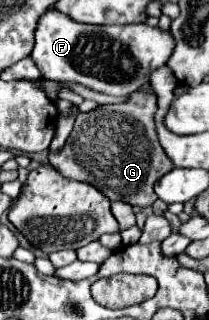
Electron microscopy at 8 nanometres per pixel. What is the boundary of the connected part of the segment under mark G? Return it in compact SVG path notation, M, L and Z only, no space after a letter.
M143 90L133 92L127 102L99 106L97 110L87 112L87 114L79 112L75 118L75 128L65 142L65 148L59 154L49 154L49 162L63 176L95 186L109 200L123 200L123 202L127 202L131 206L139 206L139 208L151 206L157 200L157 196L153 192L155 182L163 174L167 174L169 170L175 168L159 144L155 124L153 124L153 114L155 114L155 94L143 92Z

